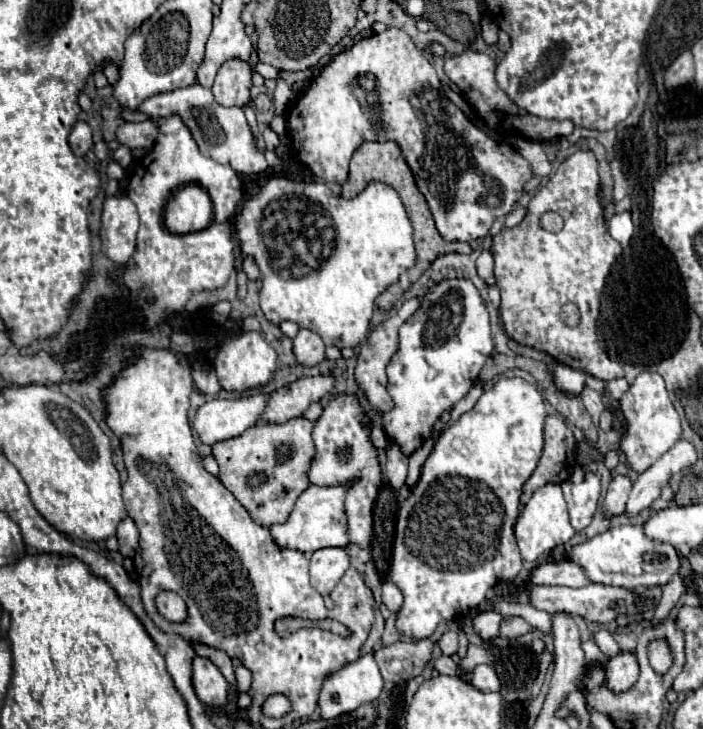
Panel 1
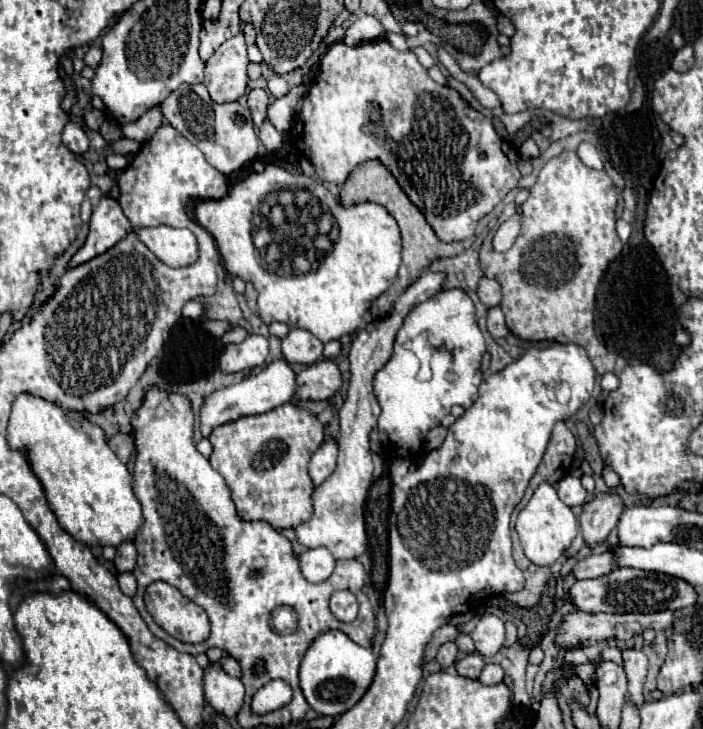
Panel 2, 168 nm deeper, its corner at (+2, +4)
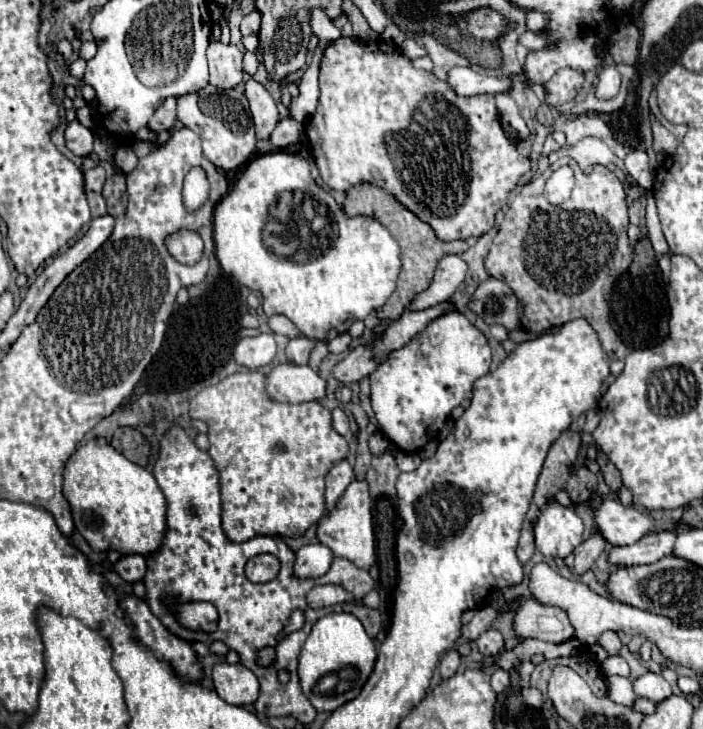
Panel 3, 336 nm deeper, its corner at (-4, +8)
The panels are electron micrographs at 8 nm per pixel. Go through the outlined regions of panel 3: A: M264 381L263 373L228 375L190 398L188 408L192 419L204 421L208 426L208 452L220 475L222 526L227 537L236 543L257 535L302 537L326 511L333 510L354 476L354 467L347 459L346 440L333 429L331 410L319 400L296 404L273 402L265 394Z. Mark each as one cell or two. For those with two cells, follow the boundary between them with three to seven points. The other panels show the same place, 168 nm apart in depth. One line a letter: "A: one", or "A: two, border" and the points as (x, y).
A: two, border (346, 458), (338, 460), (324, 475), (323, 495), (327, 510)

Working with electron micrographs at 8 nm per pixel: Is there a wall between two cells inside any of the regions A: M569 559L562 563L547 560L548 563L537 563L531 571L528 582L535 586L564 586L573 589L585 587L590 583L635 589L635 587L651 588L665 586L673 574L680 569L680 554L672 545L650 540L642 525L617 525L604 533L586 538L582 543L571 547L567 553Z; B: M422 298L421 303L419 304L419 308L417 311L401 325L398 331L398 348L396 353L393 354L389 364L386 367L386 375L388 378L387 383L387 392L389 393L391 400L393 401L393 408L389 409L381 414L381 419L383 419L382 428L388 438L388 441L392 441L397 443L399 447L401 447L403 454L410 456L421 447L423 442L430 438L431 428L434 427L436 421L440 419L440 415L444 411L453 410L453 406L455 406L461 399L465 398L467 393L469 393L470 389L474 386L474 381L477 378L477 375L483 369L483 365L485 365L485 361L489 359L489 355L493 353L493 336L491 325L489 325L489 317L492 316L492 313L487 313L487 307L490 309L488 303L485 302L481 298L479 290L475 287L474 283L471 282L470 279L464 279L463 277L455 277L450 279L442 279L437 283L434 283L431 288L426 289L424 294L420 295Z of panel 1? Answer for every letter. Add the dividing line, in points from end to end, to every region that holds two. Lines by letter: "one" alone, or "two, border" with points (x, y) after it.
A: two, border (567, 560), (577, 564), (589, 581)
B: one

